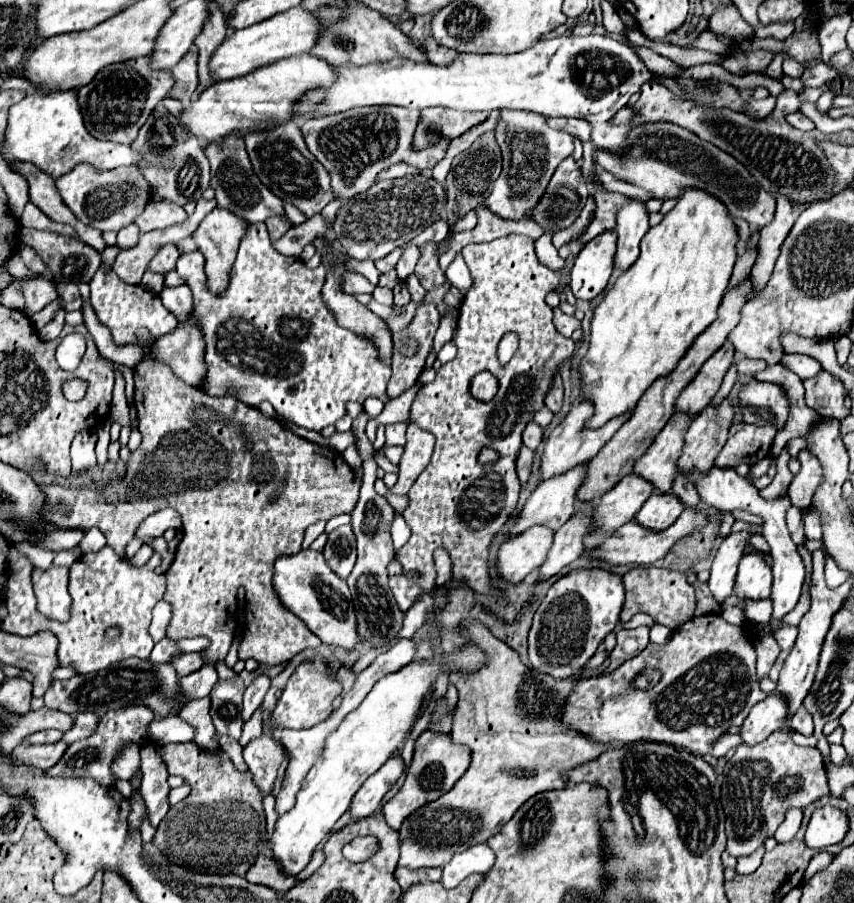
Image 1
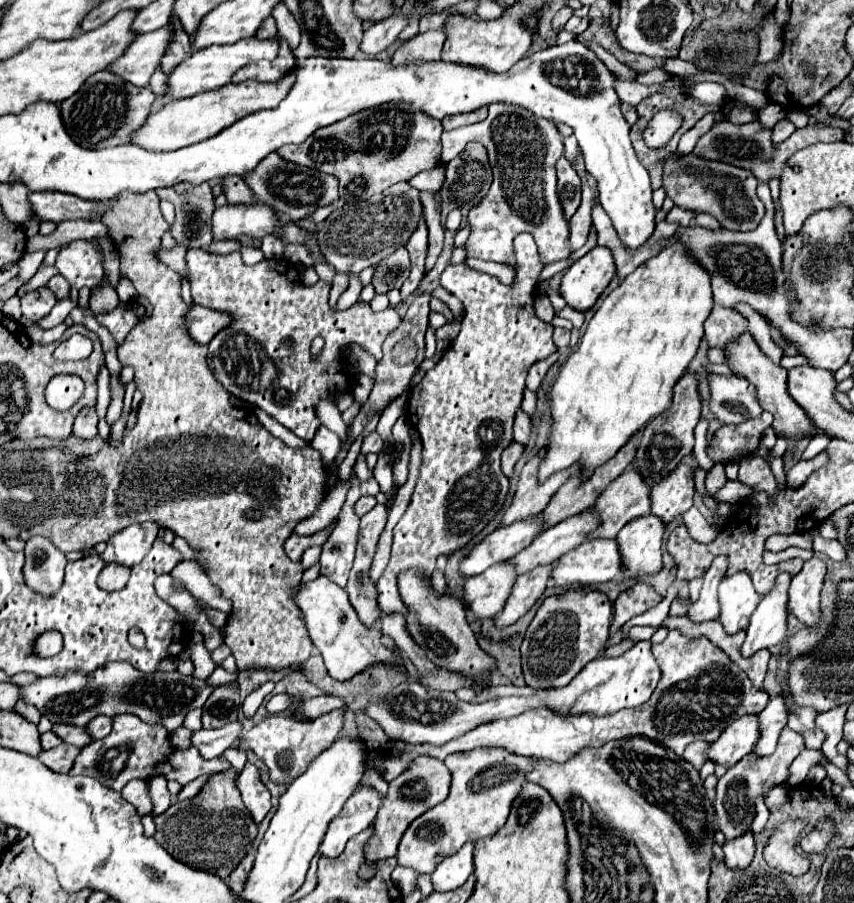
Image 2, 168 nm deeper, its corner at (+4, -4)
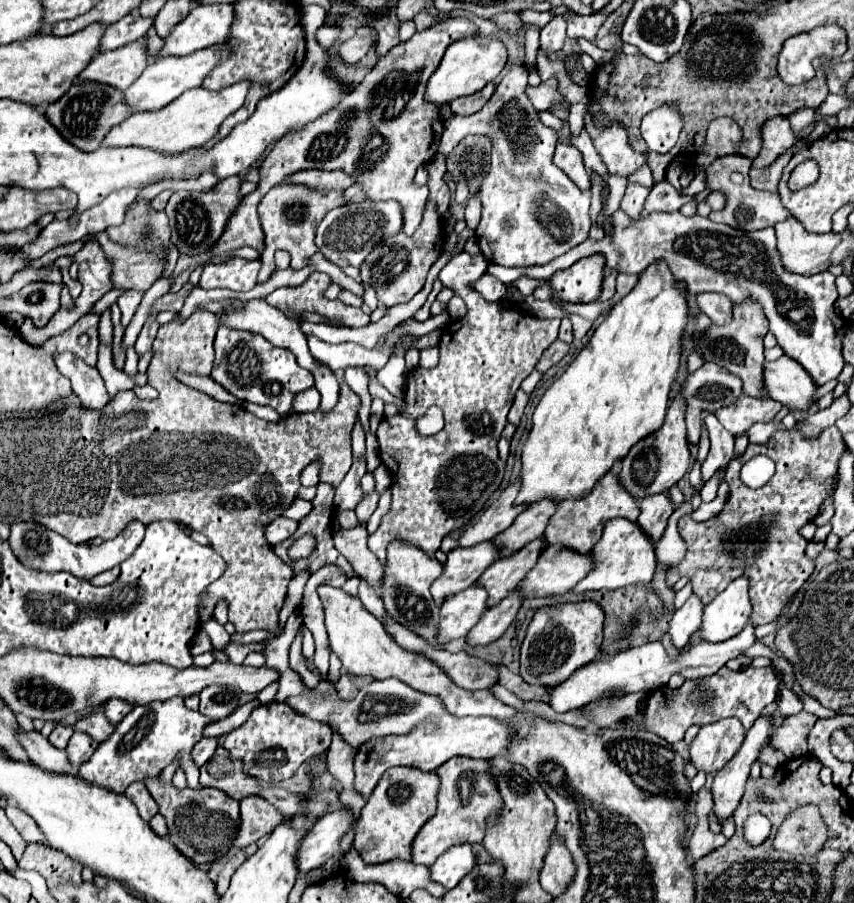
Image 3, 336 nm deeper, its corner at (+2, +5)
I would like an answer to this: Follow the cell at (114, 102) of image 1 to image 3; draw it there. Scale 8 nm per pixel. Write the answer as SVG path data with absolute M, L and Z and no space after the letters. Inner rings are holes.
M77 80L65 96L61 96L57 102L49 104L45 108L45 116L49 122L83 152L93 152L103 144L103 138L109 134L113 126L123 122L129 114L133 114L133 108L125 104L123 90L117 90L107 84L97 84L93 80Z

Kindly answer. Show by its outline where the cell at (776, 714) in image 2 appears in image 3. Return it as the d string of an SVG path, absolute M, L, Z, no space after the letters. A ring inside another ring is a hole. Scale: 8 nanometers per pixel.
M775 714L759 716L755 724L747 730L747 738L739 752L729 760L729 764L723 770L717 772L711 790L715 798L715 814L719 816L719 820L725 820L737 808L751 772L751 764L757 762L761 748L767 744L773 726Z

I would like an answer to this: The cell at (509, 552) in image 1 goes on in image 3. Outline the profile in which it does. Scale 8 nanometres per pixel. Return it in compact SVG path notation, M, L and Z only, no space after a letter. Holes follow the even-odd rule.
M471 584L457 596L451 596L441 606L441 626L439 644L467 636L467 632L479 622L481 614L487 610L487 592L481 584Z

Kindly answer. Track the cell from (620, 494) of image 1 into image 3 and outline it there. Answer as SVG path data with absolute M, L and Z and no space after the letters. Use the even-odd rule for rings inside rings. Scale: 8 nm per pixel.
M537 538L529 542L525 548L521 548L521 552L499 558L485 570L485 574L477 582L485 586L489 592L487 606L495 606L499 600L503 600L509 592L517 588L517 584L525 578L533 564L537 564L537 556L541 556L543 546L545 540Z

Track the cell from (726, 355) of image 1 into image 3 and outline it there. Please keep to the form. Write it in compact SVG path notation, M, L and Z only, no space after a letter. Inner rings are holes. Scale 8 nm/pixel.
M677 392L677 396L669 402L663 426L653 432L653 436L645 436L645 440L639 440L629 450L629 456L623 458L623 470L619 474L619 480L633 494L633 498L643 500L649 494L669 490L685 476L689 468L689 442L685 440L685 408L685 398L681 396L681 392Z

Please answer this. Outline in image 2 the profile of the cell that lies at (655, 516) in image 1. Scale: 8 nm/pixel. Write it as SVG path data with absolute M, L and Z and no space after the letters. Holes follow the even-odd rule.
M637 517L629 521L615 537L623 579L637 579L663 569L661 543L665 525L657 517Z

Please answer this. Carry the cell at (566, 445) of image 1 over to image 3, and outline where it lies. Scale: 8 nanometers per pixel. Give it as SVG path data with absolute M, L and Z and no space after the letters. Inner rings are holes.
M517 480L509 488L505 488L501 492L501 496L495 498L487 506L487 510L481 514L481 518L471 528L465 528L463 536L459 538L459 546L473 546L483 540L491 540L493 536L497 536L499 532L509 528L513 524L513 520L523 510L527 510L525 504L515 504L519 486L521 486L521 480Z

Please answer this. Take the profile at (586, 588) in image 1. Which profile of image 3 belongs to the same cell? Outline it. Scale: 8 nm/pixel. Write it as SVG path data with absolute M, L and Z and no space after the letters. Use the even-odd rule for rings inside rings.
M591 600L543 606L535 612L521 646L521 676L529 684L555 686L567 680L577 668L591 662L603 642L605 612Z

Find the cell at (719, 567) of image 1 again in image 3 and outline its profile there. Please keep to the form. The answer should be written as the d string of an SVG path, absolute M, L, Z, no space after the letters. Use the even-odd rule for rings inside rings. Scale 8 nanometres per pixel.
M693 594L679 610L675 610L667 632L671 634L671 640L677 648L683 648L689 642L689 636L701 626L703 608L703 600L697 594Z

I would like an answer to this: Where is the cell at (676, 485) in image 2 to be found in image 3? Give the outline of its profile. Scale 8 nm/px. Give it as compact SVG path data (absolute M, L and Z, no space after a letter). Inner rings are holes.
M659 492L659 496L645 496L645 500L641 500L641 514L637 522L653 540L659 540L673 510L675 506L669 492Z

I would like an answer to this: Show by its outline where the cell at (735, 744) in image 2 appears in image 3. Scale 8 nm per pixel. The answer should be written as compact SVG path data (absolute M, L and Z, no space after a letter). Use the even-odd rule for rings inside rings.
M725 718L699 730L689 746L689 758L703 772L719 772L741 748L747 736L745 726L737 718Z

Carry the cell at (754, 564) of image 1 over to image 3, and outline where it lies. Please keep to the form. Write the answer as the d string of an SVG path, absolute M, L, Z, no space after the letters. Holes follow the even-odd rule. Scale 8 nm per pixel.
M735 578L723 592L719 592L703 612L701 636L707 642L723 642L741 632L753 612L749 600L749 580Z

